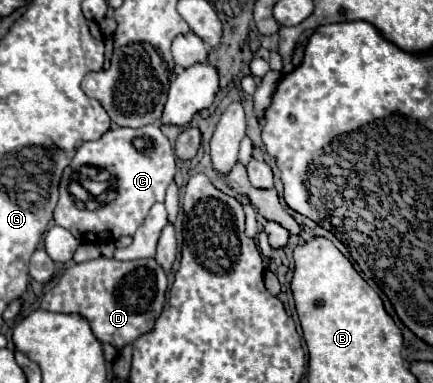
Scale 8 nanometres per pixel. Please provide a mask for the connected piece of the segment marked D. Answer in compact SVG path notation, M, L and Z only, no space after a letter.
M98 257L86 263L74 263L66 267L58 283L50 291L44 293L40 307L46 311L56 311L56 313L80 313L82 317L88 319L100 343L110 343L120 351L122 347L132 345L140 335L150 333L154 329L154 321L160 317L166 303L166 285L168 285L166 273L154 259L116 261L116 259Z

